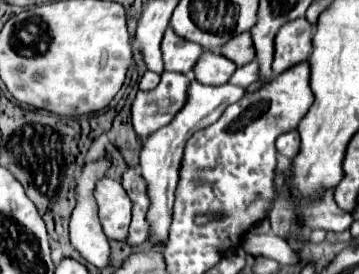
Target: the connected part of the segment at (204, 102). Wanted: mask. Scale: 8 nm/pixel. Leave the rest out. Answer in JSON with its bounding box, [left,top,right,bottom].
[140,79,246,247]

